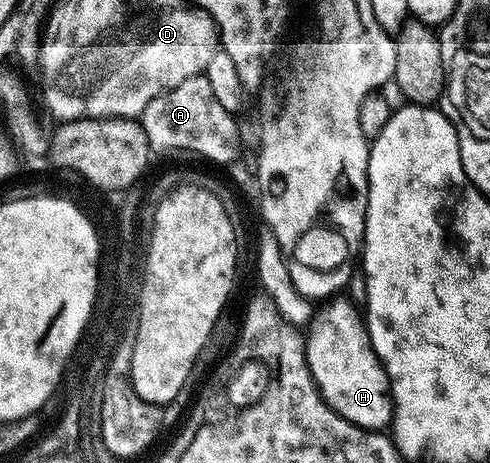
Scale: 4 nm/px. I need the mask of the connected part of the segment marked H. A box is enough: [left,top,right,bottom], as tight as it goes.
[304,296,392,431]

